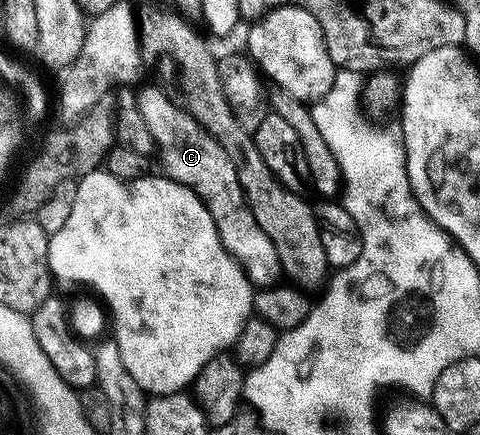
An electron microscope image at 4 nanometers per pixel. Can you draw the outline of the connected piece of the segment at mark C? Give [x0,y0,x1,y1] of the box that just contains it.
[138,86,283,287]

